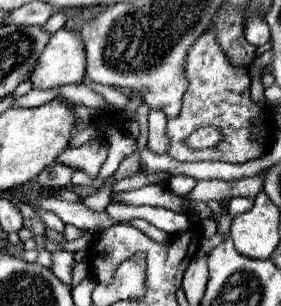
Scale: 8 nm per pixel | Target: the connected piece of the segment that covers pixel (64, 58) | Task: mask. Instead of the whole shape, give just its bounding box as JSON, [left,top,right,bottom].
[31,28,85,90]

